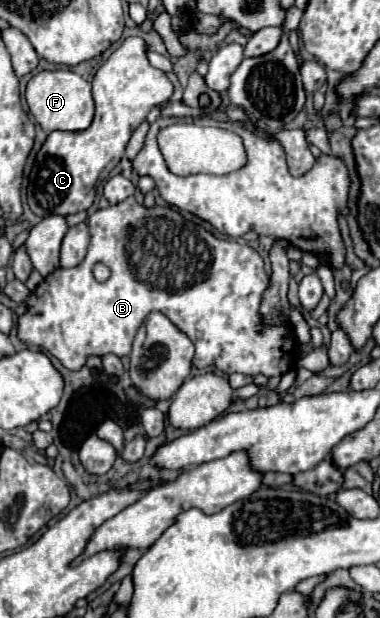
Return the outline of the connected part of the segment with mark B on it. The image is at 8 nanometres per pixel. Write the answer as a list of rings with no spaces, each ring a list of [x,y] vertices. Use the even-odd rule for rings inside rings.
[[[128,197],[126,201],[114,205],[114,207],[108,207],[106,211],[96,211],[94,215],[90,215],[88,219],[88,229],[90,229],[90,245],[88,245],[88,253],[84,257],[84,261],[78,265],[78,267],[72,267],[72,269],[56,269],[54,273],[50,273],[50,277],[46,277],[28,297],[26,305],[28,305],[28,311],[20,317],[18,321],[18,337],[24,341],[24,343],[32,343],[36,347],[40,347],[42,351],[48,351],[50,355],[54,355],[56,359],[62,361],[64,367],[68,369],[80,369],[84,363],[86,363],[86,357],[88,355],[106,355],[106,353],[112,353],[116,357],[124,357],[130,353],[132,349],[132,341],[134,341],[134,335],[138,331],[138,327],[142,325],[142,321],[146,319],[146,315],[150,311],[160,311],[164,313],[170,321],[174,321],[174,325],[178,325],[178,329],[182,329],[190,339],[192,343],[196,345],[196,355],[194,355],[194,367],[198,369],[204,369],[208,365],[214,365],[218,367],[220,371],[224,373],[244,373],[244,375],[266,375],[266,377],[272,377],[272,375],[284,375],[288,371],[288,367],[292,363],[298,361],[298,345],[296,341],[288,335],[288,329],[286,327],[262,327],[260,325],[260,313],[258,313],[258,307],[260,307],[260,299],[262,299],[262,293],[266,291],[266,285],[270,283],[266,271],[264,271],[264,261],[262,257],[258,255],[256,249],[248,247],[248,245],[240,245],[236,241],[226,241],[226,239],[218,239],[214,237],[212,233],[208,233],[204,227],[196,225],[196,223],[190,223],[186,221],[178,211],[172,211],[170,207],[146,207],[144,211],[144,205],[140,205],[134,197]],[[94,263],[104,263],[104,265],[112,265],[112,275],[108,281],[104,283],[98,283],[92,275],[92,267]],[[172,277],[178,277],[178,293],[174,291],[168,291],[172,289]]]

